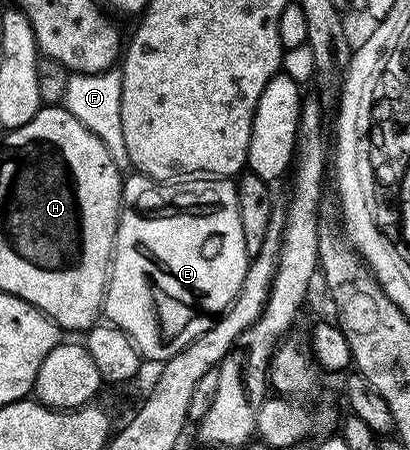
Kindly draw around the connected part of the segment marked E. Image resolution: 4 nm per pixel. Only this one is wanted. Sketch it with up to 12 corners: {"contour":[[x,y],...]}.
{"contour":[[233,180],[122,183],[104,317],[161,363],[252,261]]}

